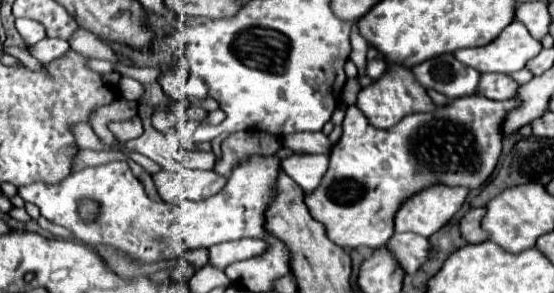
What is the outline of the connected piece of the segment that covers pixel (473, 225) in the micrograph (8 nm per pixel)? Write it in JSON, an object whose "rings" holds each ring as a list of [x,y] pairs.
{"rings":[[[472,208],[468,214],[464,214],[464,218],[460,220],[460,236],[468,242],[468,244],[480,244],[484,240],[488,240],[488,234],[480,228],[480,220],[484,216],[484,208]]]}

